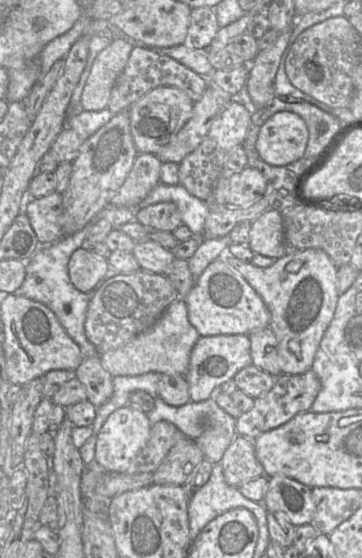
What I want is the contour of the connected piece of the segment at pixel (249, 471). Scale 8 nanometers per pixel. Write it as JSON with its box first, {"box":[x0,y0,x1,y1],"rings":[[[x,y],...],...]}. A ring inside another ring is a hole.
{"box":[220,435,265,488],"rings":[[[240,435],[227,448],[220,464],[226,483],[236,488],[265,475],[256,456],[254,442]]]}

